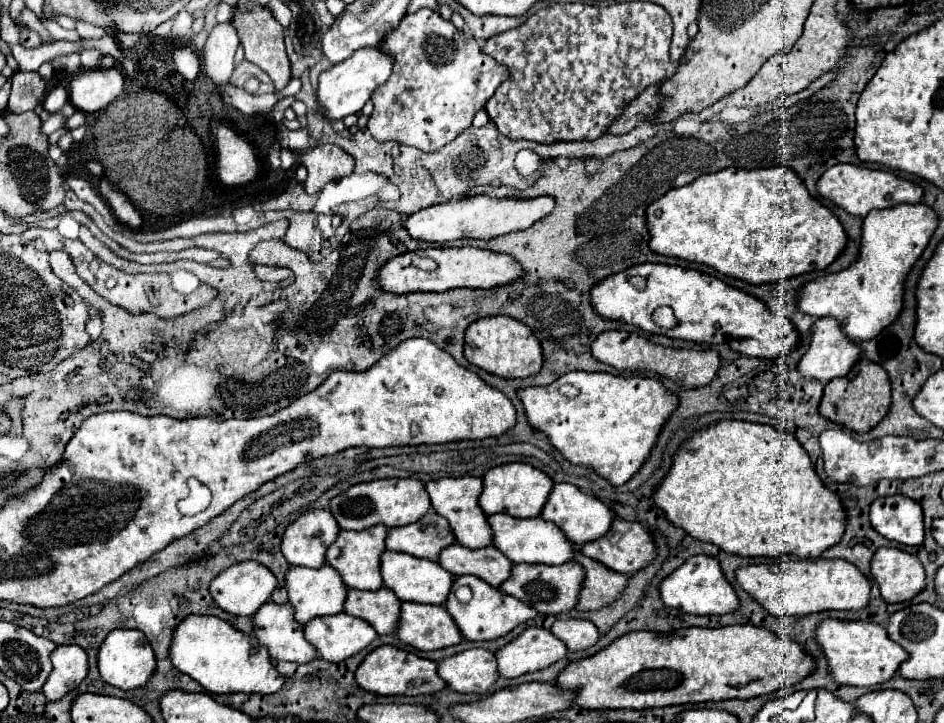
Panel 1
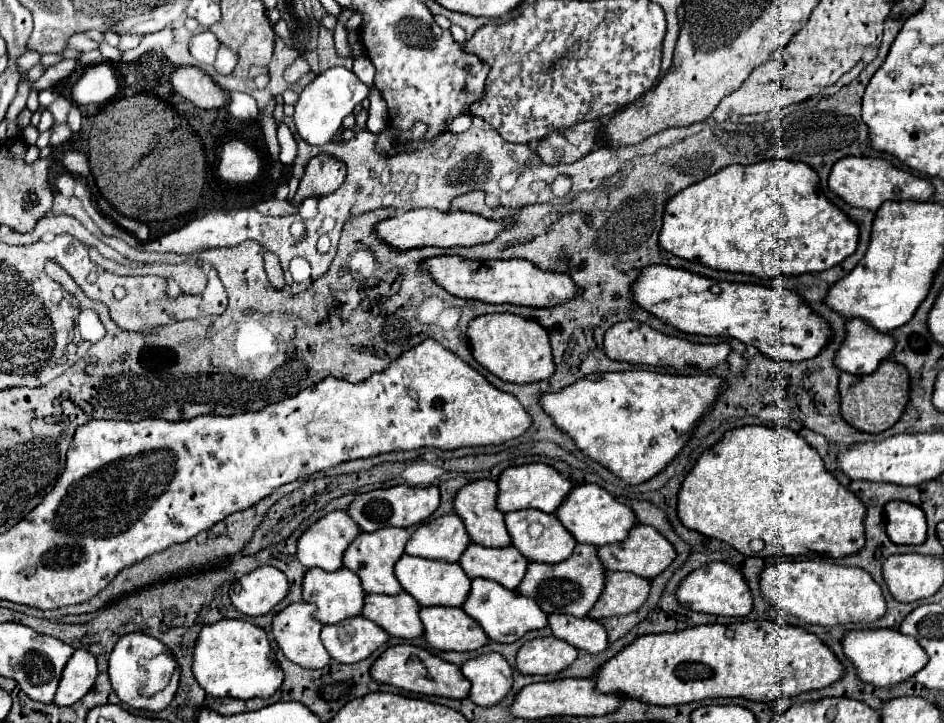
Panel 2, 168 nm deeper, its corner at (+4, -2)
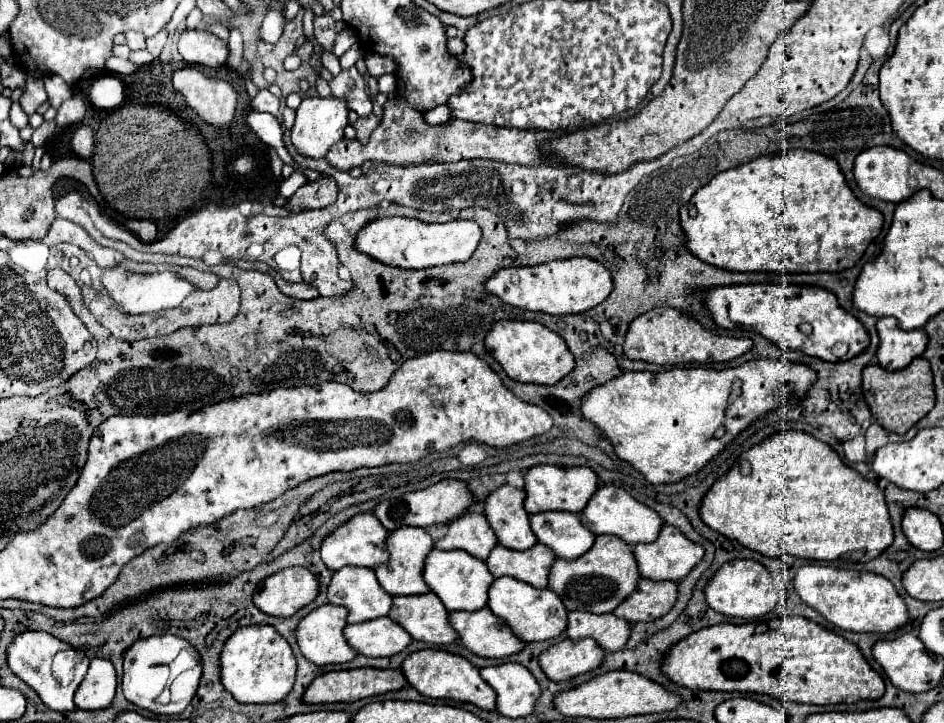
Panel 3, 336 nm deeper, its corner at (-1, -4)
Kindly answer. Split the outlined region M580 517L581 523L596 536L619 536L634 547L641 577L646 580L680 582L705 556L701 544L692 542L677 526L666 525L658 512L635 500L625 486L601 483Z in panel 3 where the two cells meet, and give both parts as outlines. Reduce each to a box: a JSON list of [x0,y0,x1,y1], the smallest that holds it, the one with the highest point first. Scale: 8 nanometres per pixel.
[[580,483,666,547],[634,525,705,582]]

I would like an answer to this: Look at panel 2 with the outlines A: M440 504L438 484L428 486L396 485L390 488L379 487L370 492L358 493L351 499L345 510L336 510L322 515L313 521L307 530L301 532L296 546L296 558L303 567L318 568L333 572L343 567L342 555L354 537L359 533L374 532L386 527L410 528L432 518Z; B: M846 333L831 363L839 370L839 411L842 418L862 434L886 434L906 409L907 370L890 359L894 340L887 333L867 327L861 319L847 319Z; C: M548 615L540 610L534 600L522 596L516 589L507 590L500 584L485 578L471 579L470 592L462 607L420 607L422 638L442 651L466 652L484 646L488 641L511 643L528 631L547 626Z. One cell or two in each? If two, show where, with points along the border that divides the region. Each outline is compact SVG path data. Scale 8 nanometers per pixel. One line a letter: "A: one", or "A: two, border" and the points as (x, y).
A: two, border (345, 510), (346, 514), (361, 531)
B: two, border (888, 358), (882, 359), (876, 368), (866, 374), (839, 373)
C: two, border (462, 607), (476, 623), (489, 640)

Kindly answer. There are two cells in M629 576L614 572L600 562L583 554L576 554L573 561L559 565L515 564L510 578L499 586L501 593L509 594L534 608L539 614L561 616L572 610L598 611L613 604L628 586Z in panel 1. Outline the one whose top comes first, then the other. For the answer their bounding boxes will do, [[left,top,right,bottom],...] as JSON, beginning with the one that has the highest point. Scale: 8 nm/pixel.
[[573,554,629,611],[499,561,585,615]]

